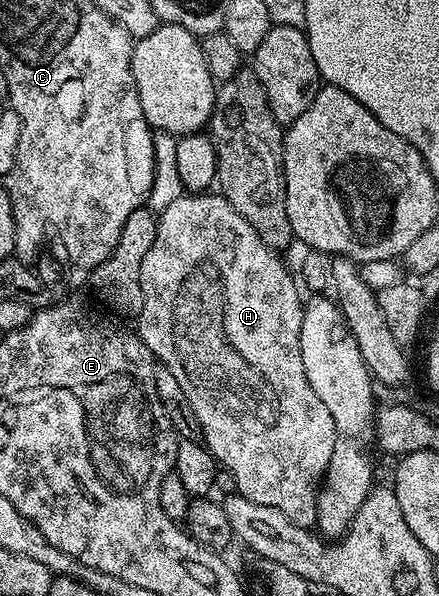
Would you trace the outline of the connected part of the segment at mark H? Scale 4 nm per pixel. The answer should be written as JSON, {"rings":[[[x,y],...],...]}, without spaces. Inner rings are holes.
{"rings":[[[183,194],[176,201],[159,213],[156,222],[154,246],[146,254],[142,262],[141,277],[142,310],[138,317],[138,335],[141,341],[151,350],[153,357],[166,365],[170,374],[182,382],[182,390],[188,396],[188,404],[194,410],[196,421],[200,423],[203,443],[207,444],[212,457],[221,469],[232,475],[236,483],[235,491],[245,496],[250,502],[258,502],[262,506],[274,506],[281,517],[284,516],[292,524],[300,528],[312,528],[316,522],[316,496],[320,493],[320,485],[324,483],[324,475],[330,466],[330,454],[334,454],[336,427],[334,418],[330,418],[330,410],[322,403],[322,398],[314,394],[314,386],[310,386],[310,378],[306,378],[306,369],[302,366],[302,322],[304,321],[305,301],[300,300],[300,292],[296,289],[297,277],[288,272],[283,259],[273,249],[258,238],[254,226],[230,206],[219,194]]]}

